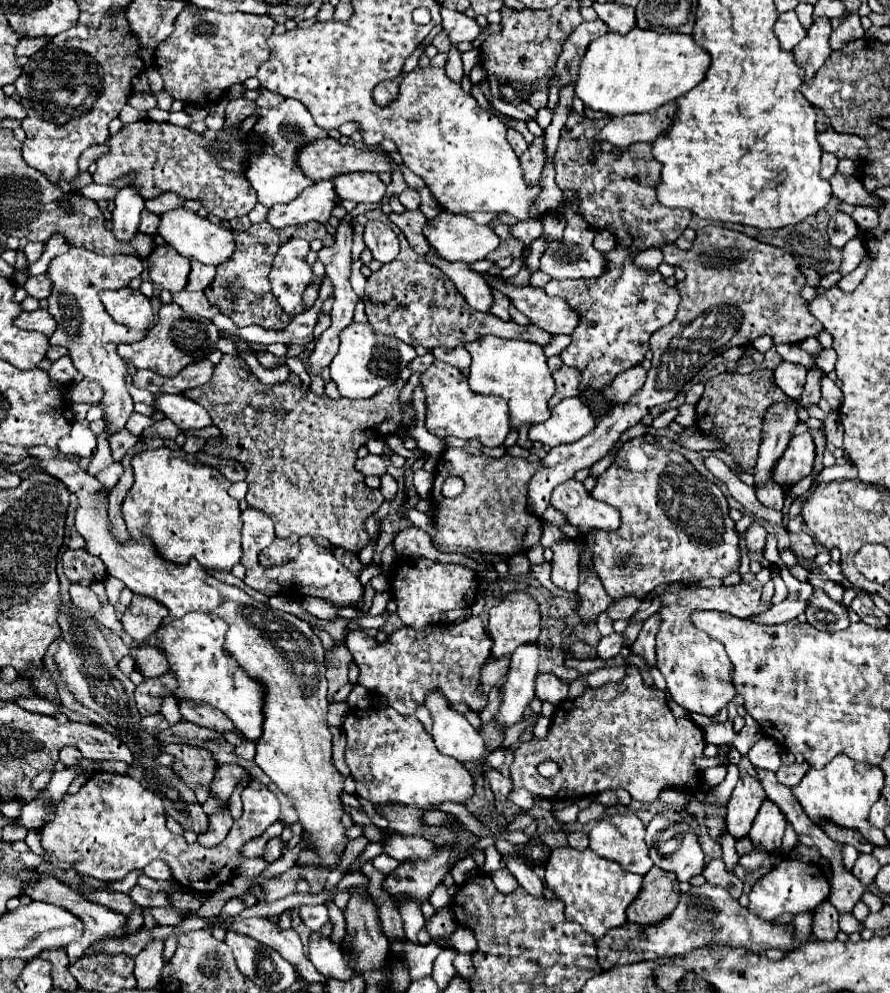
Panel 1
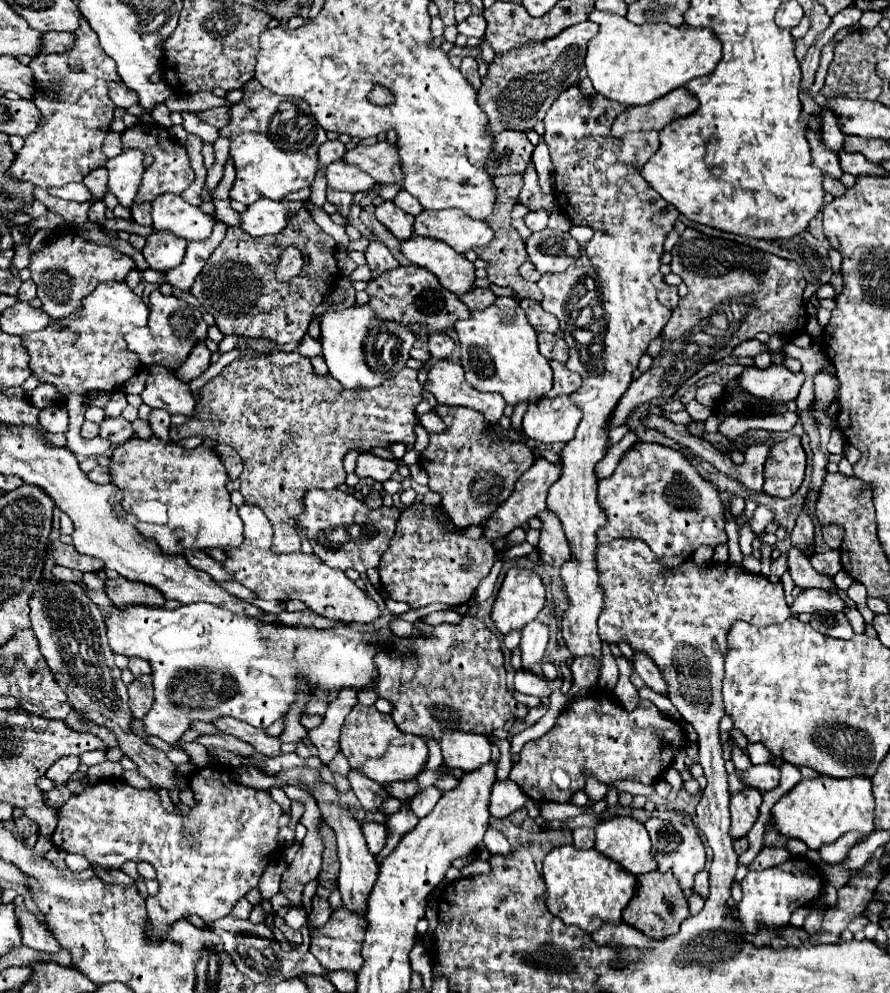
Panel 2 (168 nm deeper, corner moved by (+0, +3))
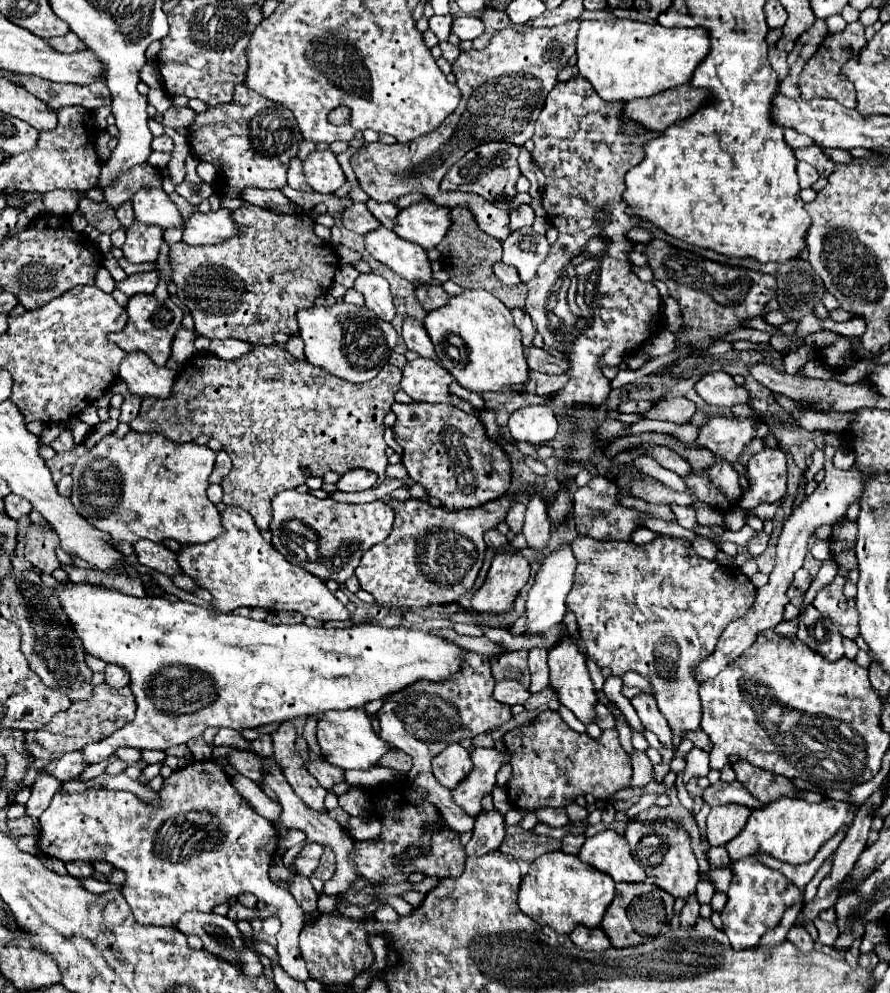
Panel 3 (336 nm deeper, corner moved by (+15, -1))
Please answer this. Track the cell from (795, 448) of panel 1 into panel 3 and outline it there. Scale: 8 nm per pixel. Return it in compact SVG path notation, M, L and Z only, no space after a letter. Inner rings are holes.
M765 448L753 454L747 464L751 476L751 488L745 490L739 506L745 510L757 508L757 504L773 504L785 496L787 490L787 462L785 452L779 448Z

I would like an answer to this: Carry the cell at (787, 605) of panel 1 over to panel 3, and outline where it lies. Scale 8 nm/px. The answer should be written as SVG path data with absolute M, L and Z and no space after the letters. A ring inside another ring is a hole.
M835 576L835 580L817 594L813 606L825 618L829 618L845 638L855 640L859 636L859 632L857 632L859 612L857 612L855 600L853 598L849 600L843 594L843 584L845 584L845 580L841 576Z

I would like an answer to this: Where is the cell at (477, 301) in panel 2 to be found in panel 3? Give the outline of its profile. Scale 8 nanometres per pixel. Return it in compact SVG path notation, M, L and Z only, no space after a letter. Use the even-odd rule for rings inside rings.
M429 284L429 286L421 286L415 290L415 298L421 304L423 310L431 312L435 308L441 308L447 304L449 294L441 288L441 284Z

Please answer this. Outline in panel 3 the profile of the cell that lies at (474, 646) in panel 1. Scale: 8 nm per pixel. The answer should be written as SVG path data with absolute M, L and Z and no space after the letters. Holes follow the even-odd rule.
M463 650L461 670L451 680L445 680L443 684L417 682L401 692L395 692L395 702L393 696L387 696L383 708L377 714L381 724L381 740L403 750L413 758L413 768L407 774L407 778L415 786L421 786L429 792L427 800L439 808L439 812L445 818L445 824L459 834L473 830L475 818L465 814L465 810L453 802L451 792L437 784L435 776L431 774L431 758L453 742L475 738L477 734L483 734L493 726L501 726L507 720L511 720L511 708L499 704L493 698L493 686L495 680L491 676L489 658Z

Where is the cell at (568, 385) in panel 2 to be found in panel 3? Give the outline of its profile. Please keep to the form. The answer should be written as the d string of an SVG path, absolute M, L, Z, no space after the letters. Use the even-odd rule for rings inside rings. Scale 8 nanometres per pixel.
M529 370L529 384L525 384L525 392L547 396L547 394L559 392L567 380L569 380L567 374L555 376L555 374L541 374L541 372Z

